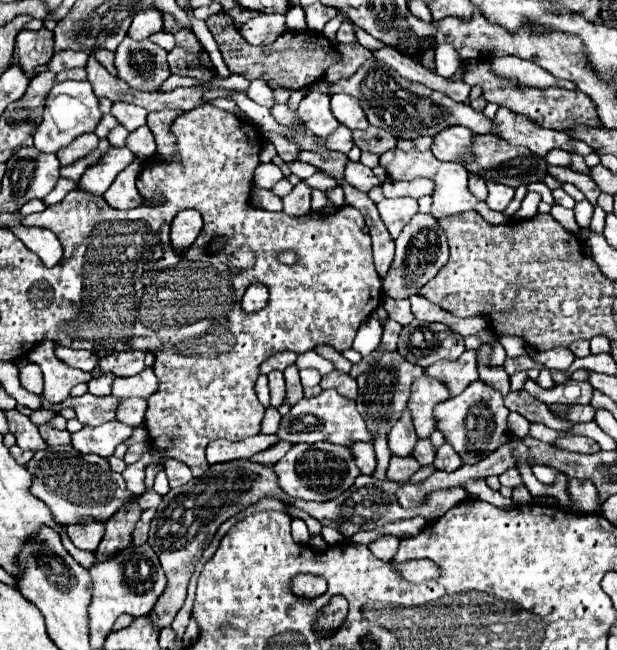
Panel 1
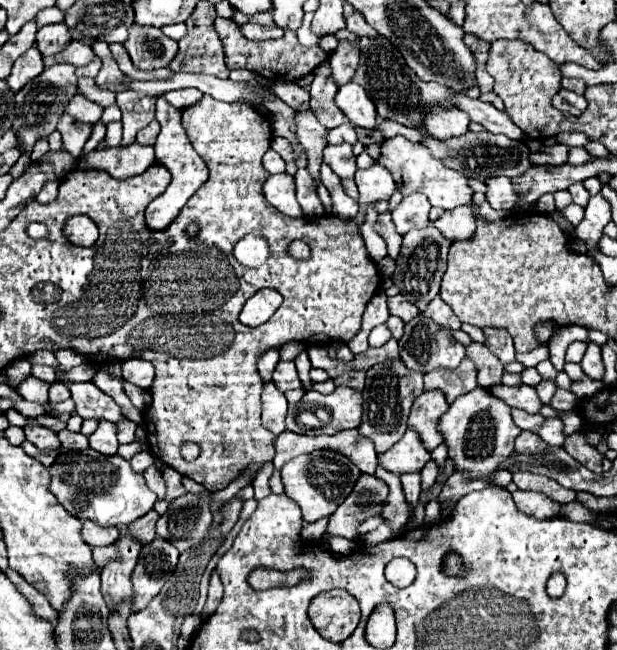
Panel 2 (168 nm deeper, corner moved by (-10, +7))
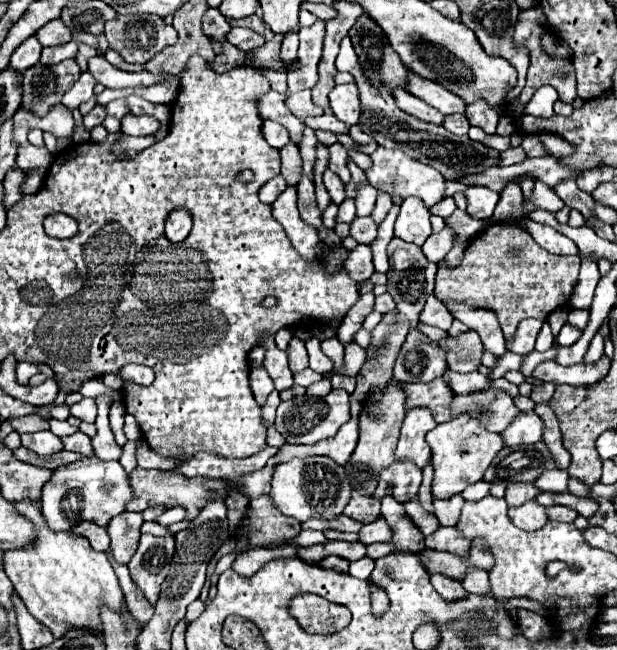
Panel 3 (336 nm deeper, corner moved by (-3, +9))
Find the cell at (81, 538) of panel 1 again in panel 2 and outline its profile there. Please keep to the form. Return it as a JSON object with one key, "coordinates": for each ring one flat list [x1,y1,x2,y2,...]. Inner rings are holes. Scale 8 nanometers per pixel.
{"coordinates":[[83,521,83,541,87,545,111,545,117,541,119,537,119,529,117,527,101,527,93,521]]}

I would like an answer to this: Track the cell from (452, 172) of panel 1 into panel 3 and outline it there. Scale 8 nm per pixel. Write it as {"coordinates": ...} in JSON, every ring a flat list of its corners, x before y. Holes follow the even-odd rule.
{"coordinates":[[378,147,372,155,372,169,366,171,368,175,368,183,372,187,376,187,378,191,390,193,390,195,400,195,400,197,418,197,424,201,426,207,436,205,440,199,444,199,444,177,440,175,440,171,436,171,434,167,428,167,426,163,420,163,408,155,404,155,404,151,396,151,396,149,386,149,386,147]]}

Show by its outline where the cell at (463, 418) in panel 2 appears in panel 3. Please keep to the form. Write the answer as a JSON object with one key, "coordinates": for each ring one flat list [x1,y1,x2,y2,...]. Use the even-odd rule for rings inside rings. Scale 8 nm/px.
{"coordinates":[[460,415,448,423,438,425,426,435,426,441,432,449,432,497,434,499,450,499,456,493,462,493,468,485,482,479,484,471,496,457,496,453,504,447,504,441,498,433,490,433,484,429,480,419,472,419,470,415]]}

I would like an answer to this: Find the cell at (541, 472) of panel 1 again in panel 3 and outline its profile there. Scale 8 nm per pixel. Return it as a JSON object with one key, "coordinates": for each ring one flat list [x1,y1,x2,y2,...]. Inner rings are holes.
{"coordinates":[[454,495,446,501,438,501,434,499,434,509,436,509,436,517,442,525,456,525,460,519,460,511,464,507,464,499,462,495]]}

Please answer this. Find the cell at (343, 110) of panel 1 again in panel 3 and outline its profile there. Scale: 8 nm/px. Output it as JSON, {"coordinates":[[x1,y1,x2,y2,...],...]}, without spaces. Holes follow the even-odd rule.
{"coordinates":[[346,83,346,85,336,85,330,91,330,107,334,115,346,123,346,127,352,127,360,119,360,99,358,99,358,89,356,83]]}

